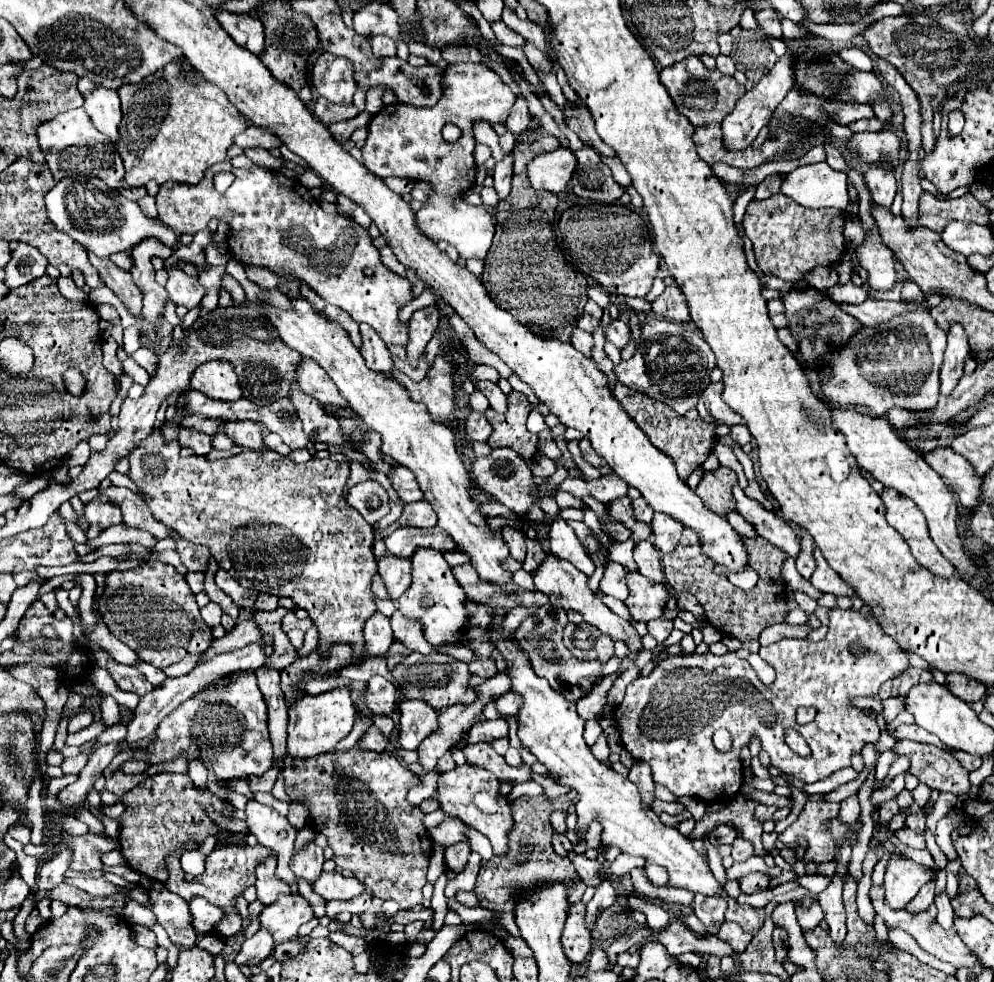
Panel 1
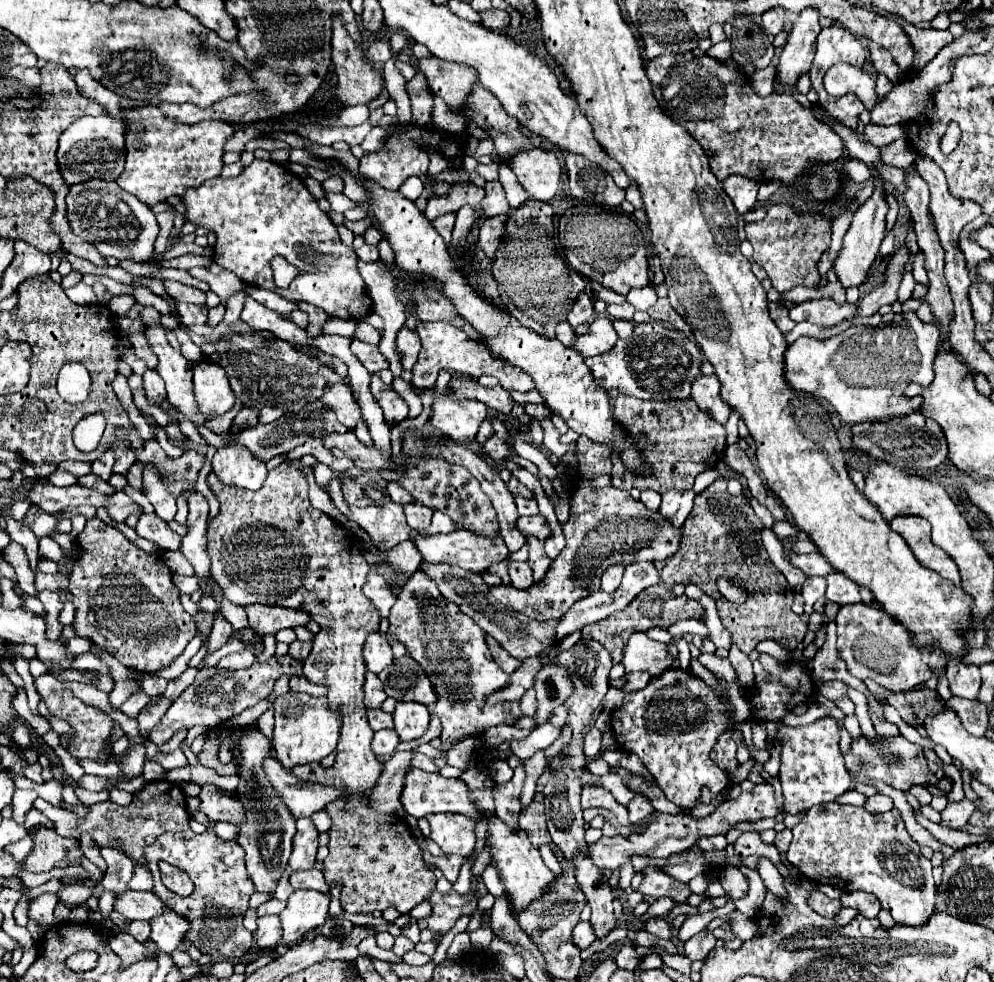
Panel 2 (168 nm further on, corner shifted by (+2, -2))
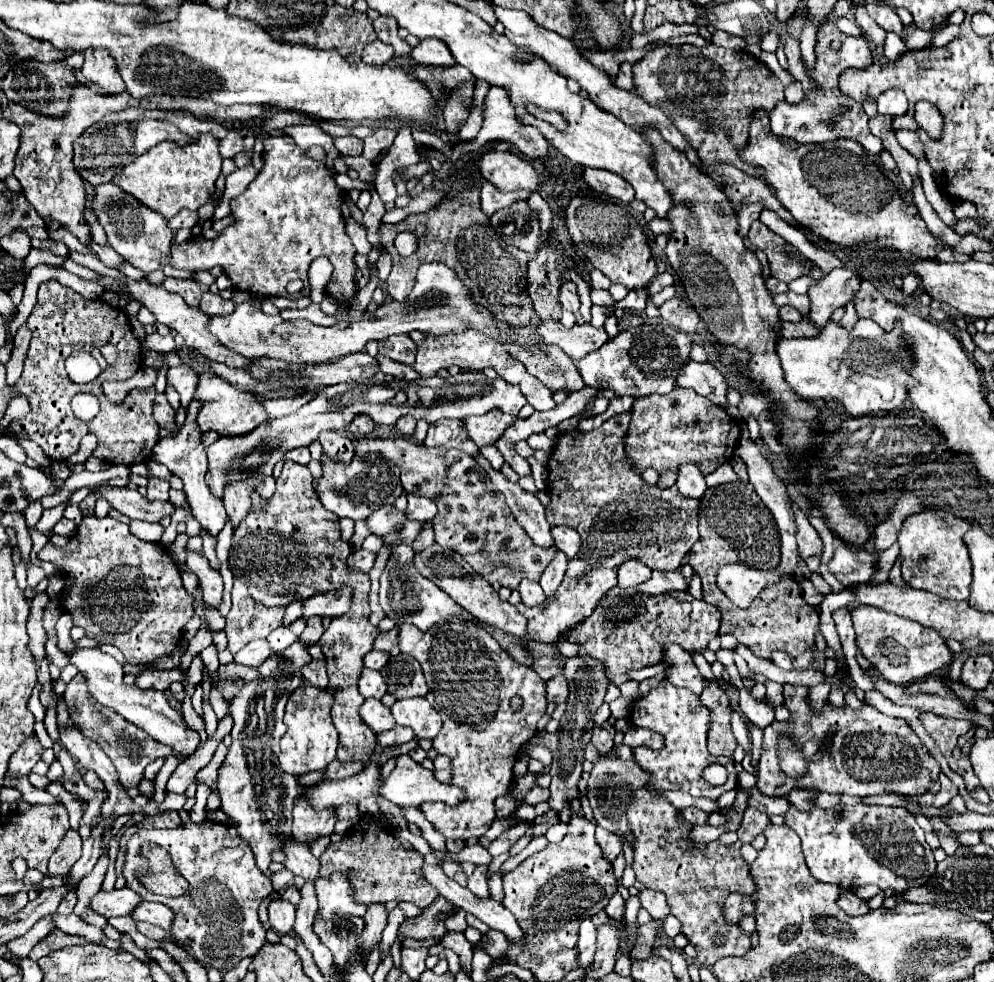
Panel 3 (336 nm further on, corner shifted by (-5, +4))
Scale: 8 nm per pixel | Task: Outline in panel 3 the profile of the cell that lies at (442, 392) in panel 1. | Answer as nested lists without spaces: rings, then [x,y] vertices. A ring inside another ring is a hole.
[[[487,412],[483,416],[469,416],[463,418],[463,428],[469,434],[469,438],[481,448],[481,446],[491,446],[497,442],[497,438],[503,434],[503,430],[513,424],[515,416],[509,416],[505,412]]]

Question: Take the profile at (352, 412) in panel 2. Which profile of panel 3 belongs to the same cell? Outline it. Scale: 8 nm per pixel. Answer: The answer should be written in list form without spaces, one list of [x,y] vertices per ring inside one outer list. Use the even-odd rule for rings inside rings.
[[[357,414],[357,416],[353,418],[353,422],[351,422],[351,434],[353,434],[355,438],[369,436],[369,434],[373,432],[373,428],[375,428],[375,422],[373,422],[369,416],[365,416],[365,414]]]

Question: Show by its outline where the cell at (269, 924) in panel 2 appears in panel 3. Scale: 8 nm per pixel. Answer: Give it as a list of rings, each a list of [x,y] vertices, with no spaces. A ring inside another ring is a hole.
[[[273,898],[267,906],[267,912],[269,912],[269,924],[277,934],[289,934],[293,930],[293,922],[295,922],[295,906],[293,904]]]

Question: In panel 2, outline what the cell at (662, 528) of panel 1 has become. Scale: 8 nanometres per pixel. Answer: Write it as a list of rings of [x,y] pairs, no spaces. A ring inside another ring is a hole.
[[[668,490],[662,494],[662,504],[660,504],[660,512],[664,514],[664,518],[668,518],[668,522],[672,522],[674,526],[682,526],[686,516],[692,510],[692,500],[694,500],[696,492],[694,490]]]

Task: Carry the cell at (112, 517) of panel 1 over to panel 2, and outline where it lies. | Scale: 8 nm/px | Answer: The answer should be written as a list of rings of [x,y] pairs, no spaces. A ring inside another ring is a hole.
[[[116,492],[110,500],[110,506],[106,508],[108,514],[116,520],[116,522],[124,522],[130,514],[136,514],[136,512],[142,512],[142,506],[136,504],[134,500],[128,498],[126,492]]]

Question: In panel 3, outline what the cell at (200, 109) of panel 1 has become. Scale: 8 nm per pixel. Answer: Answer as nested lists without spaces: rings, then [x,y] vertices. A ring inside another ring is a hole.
[[[201,132],[197,140],[191,144],[179,146],[171,140],[159,142],[145,154],[137,156],[131,164],[127,164],[121,174],[113,178],[113,182],[151,210],[159,212],[169,220],[175,216],[181,208],[197,210],[201,204],[209,202],[211,192],[215,190],[215,180],[221,174],[221,162],[219,156],[219,140],[211,132]]]

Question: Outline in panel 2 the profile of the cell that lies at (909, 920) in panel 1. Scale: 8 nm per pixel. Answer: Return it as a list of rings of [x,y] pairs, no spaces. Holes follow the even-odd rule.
[[[828,802],[824,806],[812,806],[792,828],[792,834],[788,862],[808,880],[830,884],[842,892],[872,892],[878,896],[882,908],[900,924],[922,926],[924,920],[932,916],[936,900],[932,864],[922,856],[920,846],[906,832],[896,808],[872,816],[862,806]]]

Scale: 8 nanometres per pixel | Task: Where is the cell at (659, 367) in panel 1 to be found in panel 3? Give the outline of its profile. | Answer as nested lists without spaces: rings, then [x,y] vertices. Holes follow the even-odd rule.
[[[639,324],[629,330],[621,330],[615,338],[607,340],[599,350],[587,354],[577,362],[579,374],[591,388],[607,388],[617,396],[649,396],[649,394],[667,394],[675,390],[675,376],[683,360],[691,356],[691,338],[669,326],[669,324]]]

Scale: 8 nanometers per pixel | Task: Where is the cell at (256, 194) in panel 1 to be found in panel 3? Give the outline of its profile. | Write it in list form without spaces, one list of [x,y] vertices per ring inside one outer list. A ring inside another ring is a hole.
[[[265,138],[263,170],[245,188],[245,192],[231,200],[233,222],[215,238],[191,238],[183,244],[171,246],[171,266],[191,272],[221,266],[235,288],[259,296],[285,296],[291,300],[309,296],[311,286],[307,270],[311,260],[321,254],[333,264],[333,276],[325,286],[325,294],[335,302],[347,302],[357,294],[357,264],[355,246],[345,232],[345,218],[341,214],[341,188],[333,180],[333,172],[325,162],[315,162],[289,138]],[[291,280],[301,280],[303,290],[289,294],[285,286]]]

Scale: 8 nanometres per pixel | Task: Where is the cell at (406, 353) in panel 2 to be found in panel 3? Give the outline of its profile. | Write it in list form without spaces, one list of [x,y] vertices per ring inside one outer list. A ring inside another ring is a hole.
[[[397,334],[397,336],[391,336],[391,338],[379,342],[379,354],[387,356],[391,360],[403,362],[407,366],[413,366],[413,362],[415,362],[415,348],[417,348],[417,344],[407,334]]]

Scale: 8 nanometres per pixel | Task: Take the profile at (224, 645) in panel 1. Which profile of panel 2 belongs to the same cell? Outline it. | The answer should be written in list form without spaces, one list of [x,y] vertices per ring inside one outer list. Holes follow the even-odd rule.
[[[245,606],[244,610],[248,616],[249,624],[254,630],[264,634],[276,634],[282,628],[294,628],[294,626],[306,626],[310,622],[310,614],[304,610],[292,610],[282,606]]]

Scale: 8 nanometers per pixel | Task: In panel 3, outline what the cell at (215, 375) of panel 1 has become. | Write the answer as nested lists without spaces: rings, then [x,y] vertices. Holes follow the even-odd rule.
[[[203,372],[199,376],[199,384],[195,390],[195,398],[199,398],[203,402],[203,408],[199,410],[199,428],[203,432],[215,430],[221,436],[237,436],[237,434],[245,434],[251,432],[253,428],[257,428],[261,422],[267,420],[267,414],[263,412],[257,396],[249,390],[237,390],[233,384],[229,384],[227,380],[219,378],[213,372]]]

